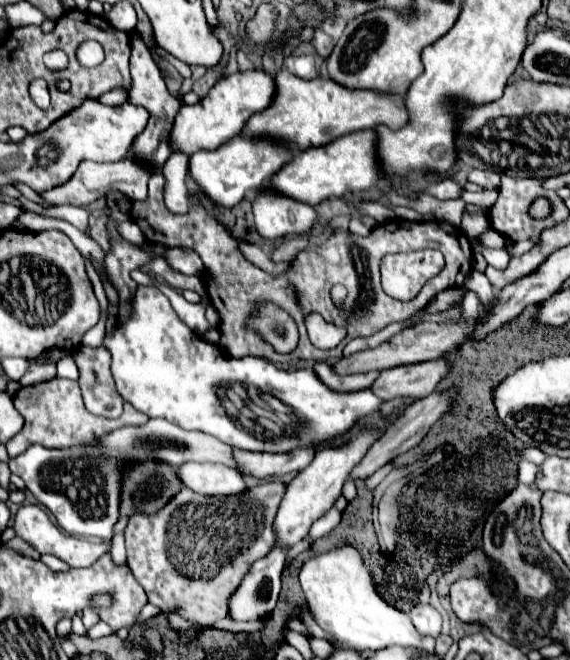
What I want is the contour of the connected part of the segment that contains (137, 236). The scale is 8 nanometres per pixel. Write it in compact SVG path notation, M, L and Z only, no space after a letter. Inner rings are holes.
M132 219L120 221L120 223L118 223L118 229L120 229L120 235L122 235L126 241L132 241L132 243L144 243L142 231L138 229L138 225L136 225Z

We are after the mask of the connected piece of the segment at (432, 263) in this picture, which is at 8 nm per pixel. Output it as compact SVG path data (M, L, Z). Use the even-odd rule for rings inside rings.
M436 249L386 255L380 263L382 289L398 301L410 301L420 293L426 281L442 271L442 267L444 259Z

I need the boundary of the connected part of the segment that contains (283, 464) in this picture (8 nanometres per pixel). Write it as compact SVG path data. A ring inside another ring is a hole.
M298 447L290 453L252 453L234 449L234 455L246 475L280 477L284 473L302 471L314 459L316 447Z

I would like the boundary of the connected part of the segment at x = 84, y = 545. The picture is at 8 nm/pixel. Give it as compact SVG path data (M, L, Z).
M22 505L16 519L14 519L14 529L16 529L16 535L20 535L24 541L28 541L32 547L36 547L42 555L44 553L50 553L58 559L62 559L64 563L68 563L70 567L90 567L100 555L104 555L110 551L111 544L106 543L90 543L86 539L80 539L80 537L72 537L72 535L66 535L62 533L52 521L50 517L36 505Z

